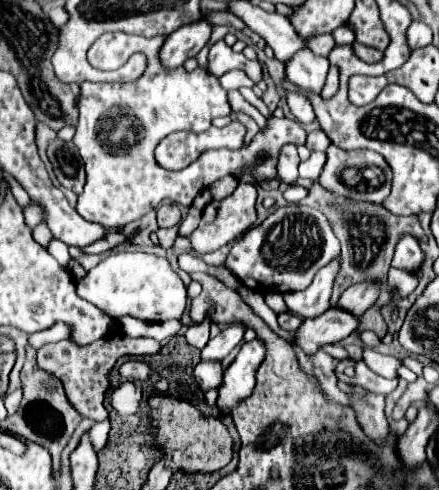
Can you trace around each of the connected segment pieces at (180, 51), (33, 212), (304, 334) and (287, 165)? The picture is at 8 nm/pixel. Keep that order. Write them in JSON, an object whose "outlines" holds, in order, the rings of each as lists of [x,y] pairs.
{"outlines":[[[[197,20],[181,26],[165,40],[161,48],[161,62],[165,62],[167,68],[181,66],[187,58],[197,56],[197,52],[209,42],[209,36],[211,24],[207,20]]],[[[33,200],[29,202],[29,206],[23,208],[23,216],[25,216],[25,224],[33,230],[39,224],[47,224],[45,222],[45,208],[41,204],[35,204]]],[[[329,308],[317,318],[305,318],[293,332],[291,344],[299,346],[307,356],[315,354],[327,344],[341,342],[359,326],[359,318],[337,308]]],[[[293,144],[283,146],[281,154],[279,154],[279,180],[285,184],[295,184],[299,174],[297,174],[297,166],[299,166],[299,156],[297,156],[297,148]]]]}

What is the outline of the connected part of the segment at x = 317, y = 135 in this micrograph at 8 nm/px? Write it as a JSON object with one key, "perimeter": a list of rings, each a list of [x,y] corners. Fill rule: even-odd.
{"perimeter":[[[319,128],[319,130],[313,130],[313,132],[307,134],[305,144],[309,150],[321,150],[321,152],[325,152],[325,148],[331,144],[331,140],[329,140],[329,136]]]}

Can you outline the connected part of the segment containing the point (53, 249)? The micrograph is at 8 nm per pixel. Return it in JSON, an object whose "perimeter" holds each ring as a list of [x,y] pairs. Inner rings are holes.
{"perimeter":[[[53,238],[51,242],[49,242],[49,254],[61,264],[61,268],[67,268],[67,262],[71,260],[71,256],[69,256],[69,246],[65,244],[65,242],[61,242],[61,240],[57,240],[57,238]]]}

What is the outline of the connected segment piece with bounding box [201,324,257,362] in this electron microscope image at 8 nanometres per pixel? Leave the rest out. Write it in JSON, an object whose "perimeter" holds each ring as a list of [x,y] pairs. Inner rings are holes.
{"perimeter":[[[233,324],[233,326],[229,326],[227,330],[223,330],[219,336],[215,336],[215,338],[211,338],[209,342],[207,342],[207,346],[201,350],[201,360],[223,360],[241,340],[245,340],[245,342],[249,342],[249,340],[255,340],[257,336],[255,336],[255,332],[253,330],[245,330],[245,326],[241,326],[241,324]]]}

